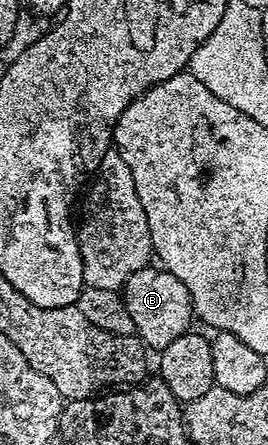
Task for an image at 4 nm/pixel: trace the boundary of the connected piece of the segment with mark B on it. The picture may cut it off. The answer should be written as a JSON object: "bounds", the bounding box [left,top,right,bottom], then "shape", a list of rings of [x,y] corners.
{"bounds":[121,266,193,350],"shape":[[[148,266],[137,270],[137,274],[130,276],[123,285],[121,295],[125,306],[129,306],[135,336],[148,349],[162,350],[173,342],[173,338],[181,338],[192,327],[193,309],[189,290],[185,290],[183,283],[162,267]]]}

